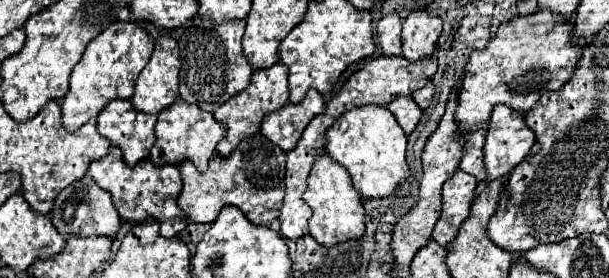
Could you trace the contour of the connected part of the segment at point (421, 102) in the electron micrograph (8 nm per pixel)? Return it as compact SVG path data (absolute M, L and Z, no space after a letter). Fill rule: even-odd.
M428 81L428 83L424 85L424 89L420 89L420 91L412 93L412 99L416 101L416 105L418 105L420 109L426 109L426 107L430 105L432 95L434 95L434 85L432 85L432 81Z

